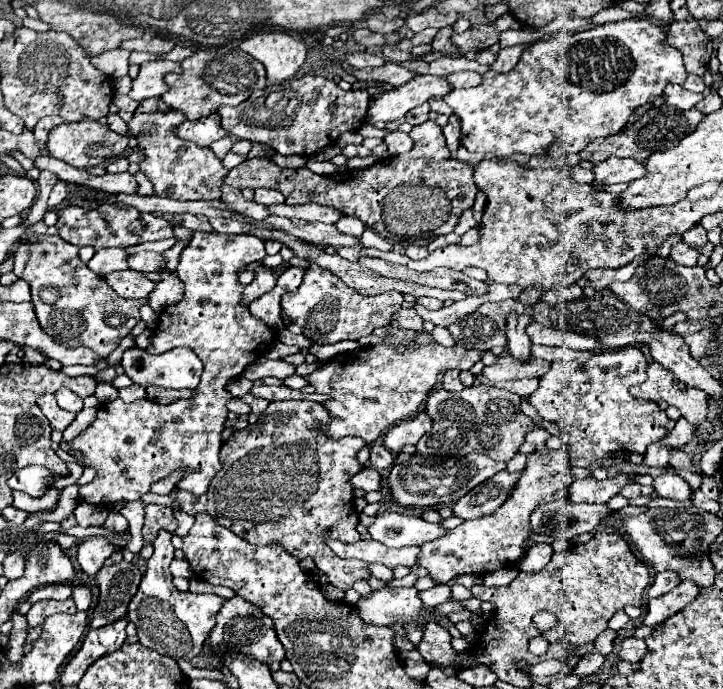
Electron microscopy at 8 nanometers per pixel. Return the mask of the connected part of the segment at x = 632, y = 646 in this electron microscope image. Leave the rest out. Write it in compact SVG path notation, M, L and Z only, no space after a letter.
M627 638L627 640L623 640L623 650L621 650L621 658L623 660L629 660L629 662L633 662L633 664L639 664L641 660L643 660L643 656L645 656L645 652L647 652L647 646L645 646L645 642L643 640L637 640L637 638Z

